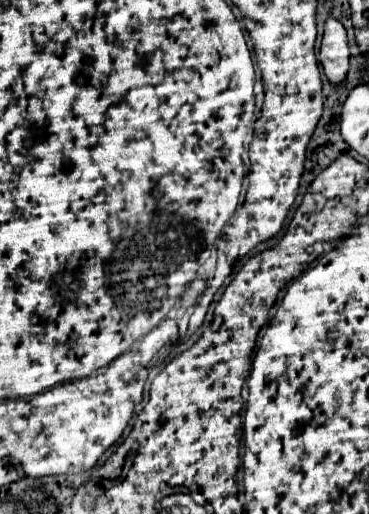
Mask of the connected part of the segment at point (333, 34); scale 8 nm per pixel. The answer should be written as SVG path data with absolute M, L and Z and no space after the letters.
M335 18L325 22L325 34L321 42L319 62L327 80L333 86L339 86L349 72L349 46L347 46L347 32L343 24Z

